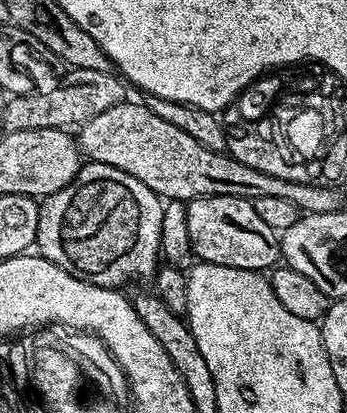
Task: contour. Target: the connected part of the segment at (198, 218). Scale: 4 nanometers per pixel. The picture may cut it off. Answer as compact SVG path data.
M205 196L192 199L186 206L189 241L196 260L260 273L280 262L280 236L261 221L252 200L237 196Z

